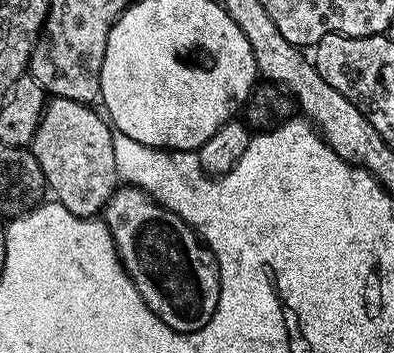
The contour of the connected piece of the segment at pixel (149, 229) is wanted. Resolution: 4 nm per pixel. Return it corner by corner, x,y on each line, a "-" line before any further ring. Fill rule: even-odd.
123,185
115,190
106,205
105,218
122,261
121,269
136,284
144,304
176,332
191,334
204,328
216,312
222,274
214,253
198,237
194,227
178,214
164,209
139,186

